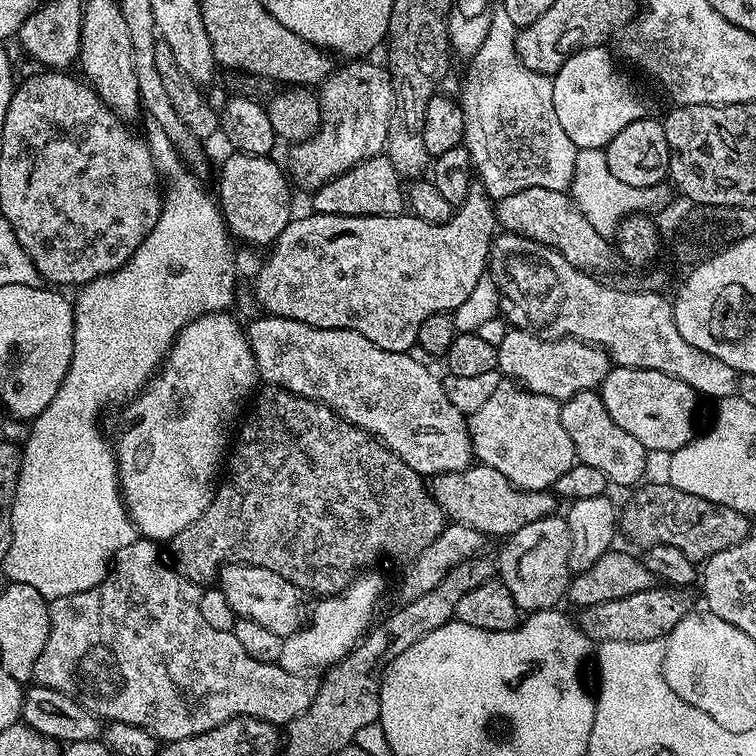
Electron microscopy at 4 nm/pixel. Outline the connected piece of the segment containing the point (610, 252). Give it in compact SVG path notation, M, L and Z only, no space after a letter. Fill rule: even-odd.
M545 188L518 190L499 200L494 211L503 231L525 236L534 242L542 242L547 248L558 250L566 258L566 262L576 268L583 268L589 274L604 274L600 272L608 272L618 264L615 247L603 233L594 230L594 226L586 222L568 192Z

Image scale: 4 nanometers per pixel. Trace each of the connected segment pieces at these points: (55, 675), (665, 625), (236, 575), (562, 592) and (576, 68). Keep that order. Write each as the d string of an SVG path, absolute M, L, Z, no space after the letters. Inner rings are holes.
M138 538L129 546L118 550L109 567L108 575L98 586L90 590L82 590L73 596L63 596L51 601L48 606L50 614L50 634L46 638L46 646L42 646L42 654L38 654L38 662L34 662L34 680L39 687L58 690L78 701L88 712L94 713L106 722L120 722L136 727L142 727L149 731L156 739L162 742L172 742L194 735L200 735L210 731L222 723L236 717L257 718L275 726L286 726L297 716L302 715L309 708L315 687L311 685L309 677L299 672L286 670L280 663L263 664L258 658L250 658L242 646L238 646L238 638L234 634L214 630L214 626L208 625L202 618L202 610L198 610L201 589L192 580L187 580L175 567L162 563L158 552L159 545L155 541Z
M653 586L646 591L638 591L626 598L605 600L579 611L576 621L591 641L652 641L667 637L674 626L691 609L683 591Z
M225 564L218 573L218 586L230 606L234 606L237 617L259 622L279 636L289 636L300 631L306 623L306 604L304 589L294 586L282 574L274 574L274 570L266 570L253 564Z
M560 514L542 517L536 522L530 522L514 535L507 537L501 544L504 545L500 548L500 556L498 555L498 579L501 584L506 586L506 590L510 590L510 598L514 598L521 613L531 614L547 608L556 608L559 605L559 600L565 599L570 579L568 567L570 526L567 519Z
M604 46L581 48L580 51L565 56L563 64L552 77L552 85L554 86L554 114L558 114L558 122L562 130L566 130L566 138L570 138L570 142L574 142L578 150L582 148L603 150L608 147L614 134L618 134L618 130L630 126L630 122L645 119L646 112L639 94L624 81L623 74L616 69L611 54L604 49Z

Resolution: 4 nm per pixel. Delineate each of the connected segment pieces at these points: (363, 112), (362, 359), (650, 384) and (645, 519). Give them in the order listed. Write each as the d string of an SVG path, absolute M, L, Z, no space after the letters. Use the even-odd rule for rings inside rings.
M360 58L345 63L348 65L341 72L340 69L333 71L319 85L320 128L309 140L291 145L292 153L286 163L291 179L295 183L297 180L307 190L321 188L327 180L333 180L358 162L384 152L386 130L390 130L390 114L396 95L387 67L370 61Z
M260 314L257 320L246 324L248 345L254 354L259 379L265 385L284 388L307 400L325 404L346 423L375 436L386 445L410 470L425 478L442 472L462 471L473 463L472 439L468 433L465 413L459 412L444 393L441 377L435 376L423 359L415 360L408 352L391 352L374 346L370 338L345 328L315 328L281 316Z
M612 366L598 391L602 406L606 406L606 414L610 414L622 430L634 434L649 453L671 454L692 440L692 419L696 416L698 394L686 386L686 382L670 374L662 374L662 370Z
M667 482L648 483L641 483L631 493L633 496L629 498L628 505L618 516L619 531L630 543L637 544L637 549L665 544L682 550L686 558L703 562L718 554L718 550L726 550L748 536L750 521L745 513L686 494Z

